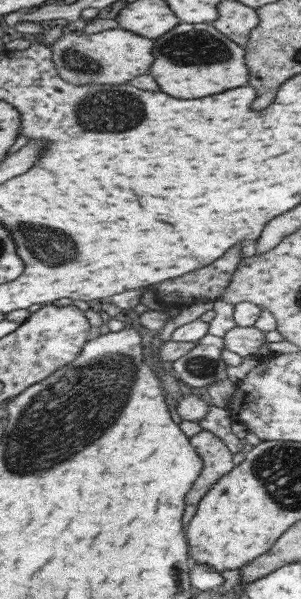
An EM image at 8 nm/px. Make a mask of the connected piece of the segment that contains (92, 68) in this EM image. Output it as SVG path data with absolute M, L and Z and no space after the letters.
M120 27L90 36L83 32L65 31L53 47L61 77L75 85L129 84L134 77L145 75L155 61L153 57L155 41L153 39Z

